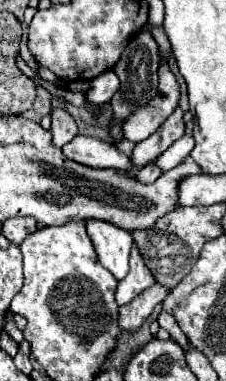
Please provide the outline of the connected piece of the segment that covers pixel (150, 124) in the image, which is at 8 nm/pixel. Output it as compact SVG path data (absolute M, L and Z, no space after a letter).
M161 57L159 65L159 93L147 107L139 107L125 123L123 133L131 143L139 143L155 133L179 103L179 85L171 73L167 61Z

